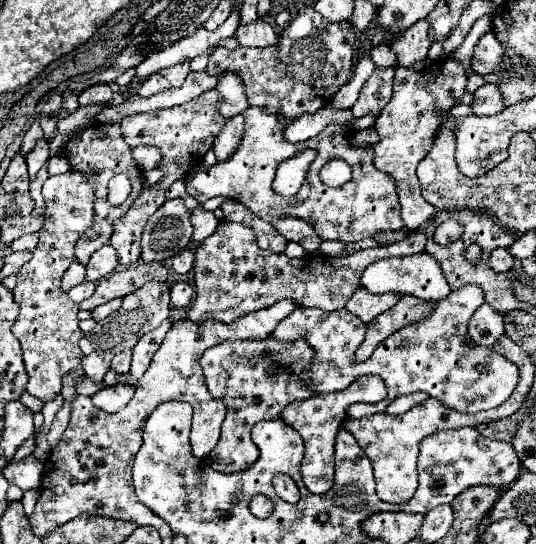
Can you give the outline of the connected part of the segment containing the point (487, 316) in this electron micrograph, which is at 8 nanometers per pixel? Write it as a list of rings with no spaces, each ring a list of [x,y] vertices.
[[[483,303],[469,321],[469,335],[477,345],[493,345],[503,335],[503,315]]]

